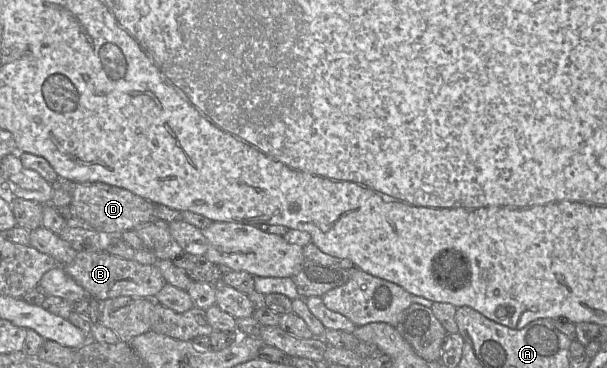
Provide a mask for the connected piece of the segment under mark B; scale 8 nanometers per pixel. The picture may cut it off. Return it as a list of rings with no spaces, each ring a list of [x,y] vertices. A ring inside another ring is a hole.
[[[80,251],[71,263],[63,267],[65,272],[86,290],[89,297],[100,302],[120,296],[154,299],[166,284],[155,264],[143,265],[107,252]]]

